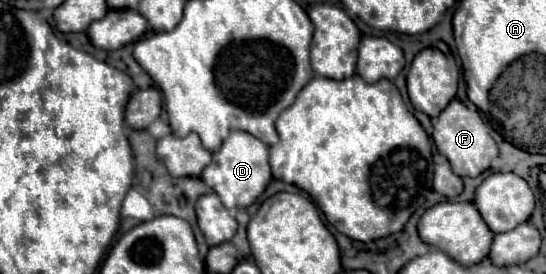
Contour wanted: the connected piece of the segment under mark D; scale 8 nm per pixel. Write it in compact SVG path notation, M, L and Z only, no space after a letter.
M232 130L218 152L214 152L212 162L204 168L202 180L222 198L226 208L246 208L250 206L272 180L268 164L268 146L248 132Z

